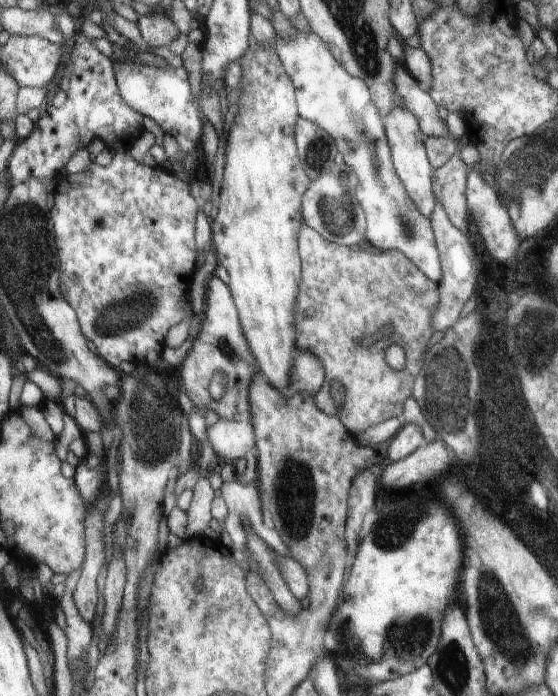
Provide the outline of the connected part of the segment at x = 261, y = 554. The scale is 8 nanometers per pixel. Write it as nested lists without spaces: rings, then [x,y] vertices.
[[[245,532],[247,534],[247,548],[253,554],[253,558],[259,562],[261,570],[263,570],[263,582],[269,586],[269,590],[273,592],[273,598],[279,602],[279,606],[283,606],[285,612],[289,612],[291,616],[297,616],[297,612],[301,612],[299,600],[291,594],[291,590],[285,586],[283,576],[279,572],[279,568],[275,566],[273,560],[273,550],[267,546],[265,540],[261,540],[259,536],[255,536],[255,532]]]

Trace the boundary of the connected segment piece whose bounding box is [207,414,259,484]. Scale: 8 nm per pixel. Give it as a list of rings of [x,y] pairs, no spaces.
[[[251,414],[243,416],[239,422],[219,420],[211,428],[207,428],[207,440],[211,442],[213,452],[223,460],[223,464],[233,464],[235,460],[245,458],[247,472],[239,476],[241,484],[257,480],[259,458],[253,452],[253,446],[257,446],[257,436]]]

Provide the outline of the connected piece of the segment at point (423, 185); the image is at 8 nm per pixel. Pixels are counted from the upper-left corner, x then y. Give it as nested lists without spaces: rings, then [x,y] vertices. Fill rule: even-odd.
[[[393,106],[387,114],[383,114],[383,124],[385,124],[385,134],[391,146],[391,158],[393,158],[393,168],[397,172],[397,176],[401,178],[407,194],[411,196],[411,200],[417,204],[417,208],[425,214],[431,216],[431,210],[435,206],[435,196],[431,190],[433,184],[433,166],[427,160],[427,150],[425,150],[425,138],[427,134],[423,134],[419,130],[419,120],[407,110],[407,108],[399,108]]]

